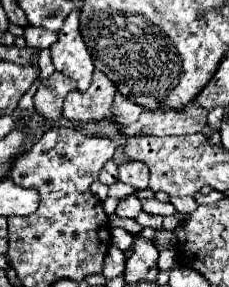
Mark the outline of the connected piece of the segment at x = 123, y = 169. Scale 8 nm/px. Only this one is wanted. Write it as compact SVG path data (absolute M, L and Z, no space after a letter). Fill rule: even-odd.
M127 161L119 165L119 181L135 187L135 189L147 189L149 185L149 169L141 161Z

